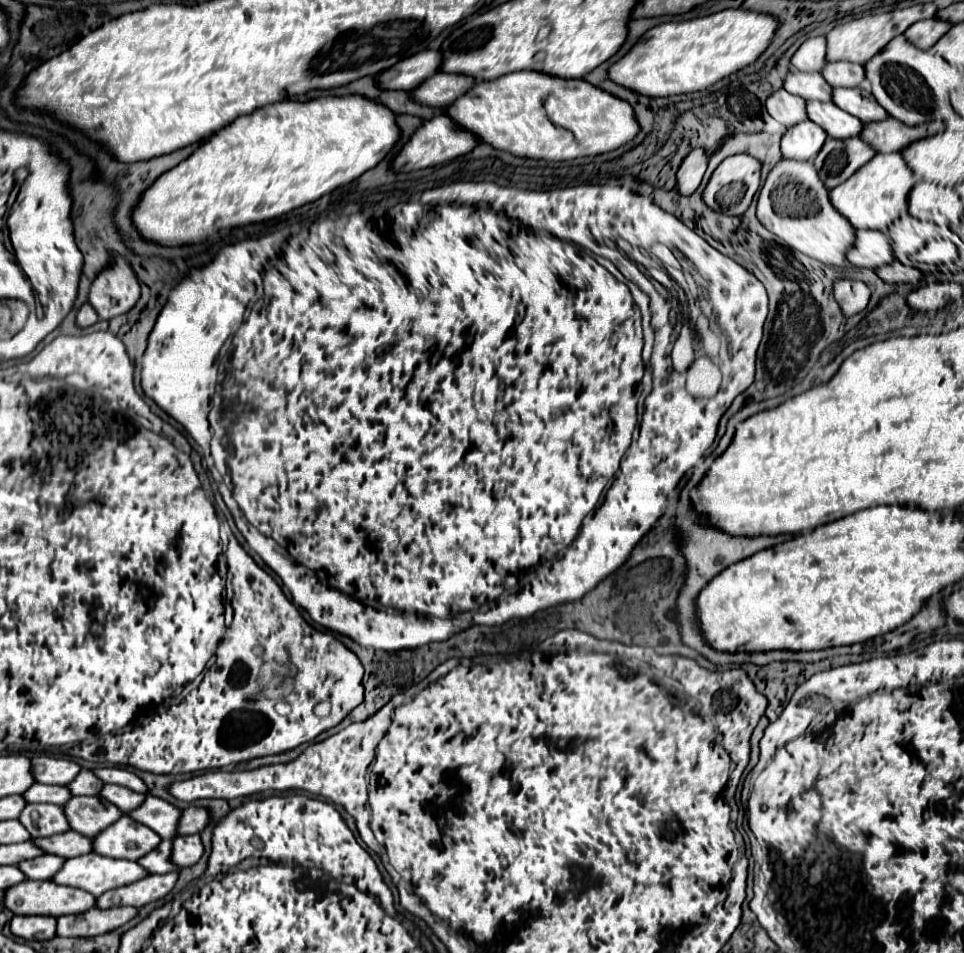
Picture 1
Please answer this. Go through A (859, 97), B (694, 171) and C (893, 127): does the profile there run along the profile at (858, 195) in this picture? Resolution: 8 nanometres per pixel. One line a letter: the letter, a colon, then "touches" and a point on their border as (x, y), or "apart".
A: apart
B: apart
C: touches (888, 152)

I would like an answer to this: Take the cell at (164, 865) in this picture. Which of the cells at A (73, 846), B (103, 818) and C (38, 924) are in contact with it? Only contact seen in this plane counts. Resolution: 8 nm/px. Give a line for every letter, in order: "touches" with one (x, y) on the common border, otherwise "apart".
A: apart
B: apart
C: apart

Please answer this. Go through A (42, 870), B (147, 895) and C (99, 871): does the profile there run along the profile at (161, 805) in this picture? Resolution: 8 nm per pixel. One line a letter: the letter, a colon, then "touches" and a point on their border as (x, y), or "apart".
A: apart
B: apart
C: apart

